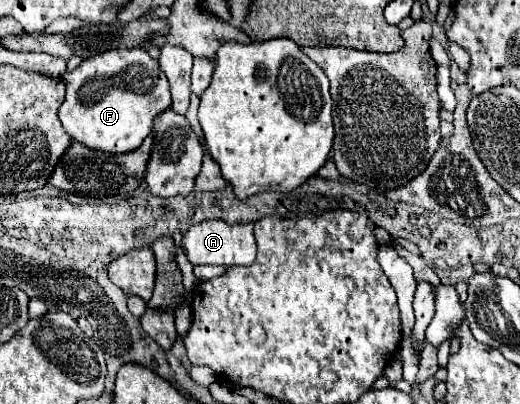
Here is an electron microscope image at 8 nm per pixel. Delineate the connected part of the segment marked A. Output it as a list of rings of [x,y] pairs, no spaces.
[[[221,219],[203,221],[195,227],[191,227],[181,247],[191,261],[191,265],[251,265],[257,255],[257,245],[253,237],[253,223],[241,223],[241,225],[229,225]]]

